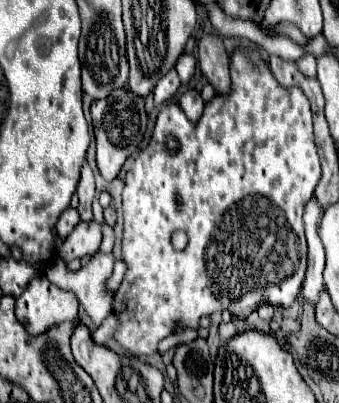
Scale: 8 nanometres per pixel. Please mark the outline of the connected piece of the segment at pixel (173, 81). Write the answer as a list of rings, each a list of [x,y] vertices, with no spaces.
[[[173,68],[172,71],[168,72],[168,75],[164,75],[164,77],[158,81],[158,85],[156,85],[156,89],[154,89],[154,101],[156,101],[156,105],[162,105],[162,103],[166,103],[168,99],[172,99],[172,97],[176,95],[178,87],[180,87],[180,78],[175,68]]]

